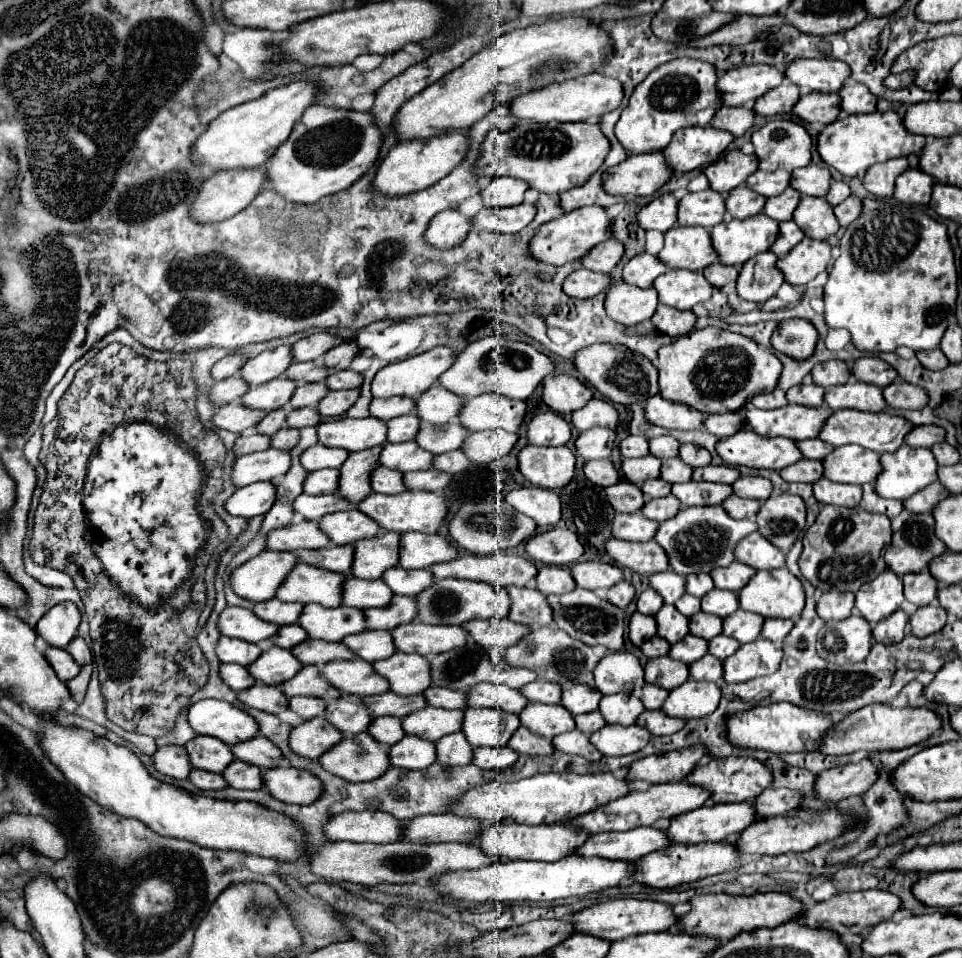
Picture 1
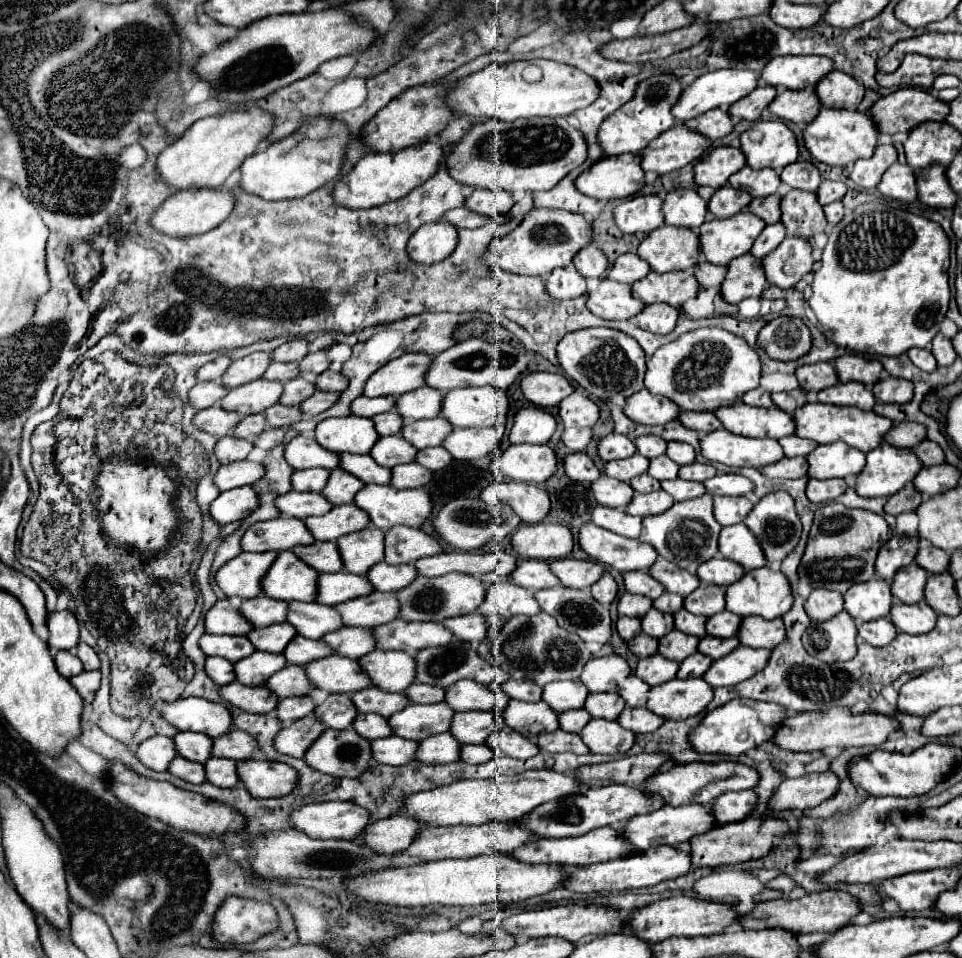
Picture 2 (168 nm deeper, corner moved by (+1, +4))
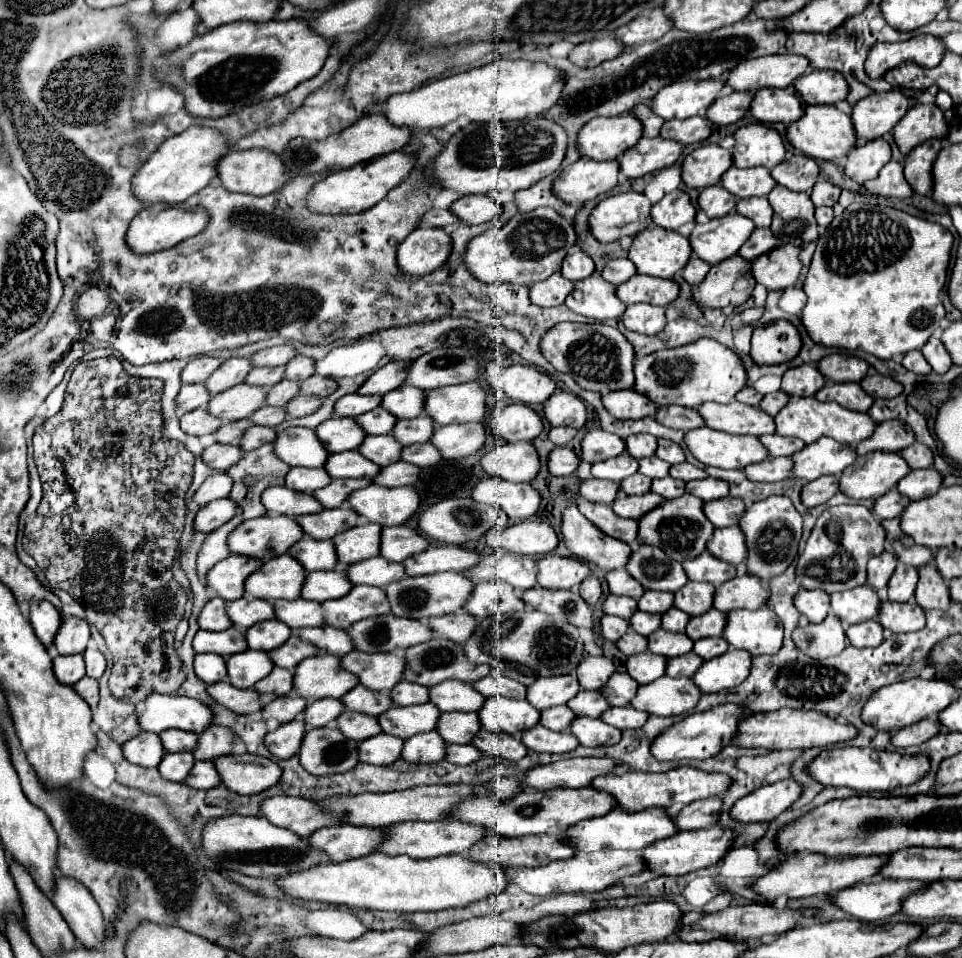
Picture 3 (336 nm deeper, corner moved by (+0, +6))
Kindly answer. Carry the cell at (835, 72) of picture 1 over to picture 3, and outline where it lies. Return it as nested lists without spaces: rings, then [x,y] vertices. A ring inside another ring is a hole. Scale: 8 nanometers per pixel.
[[[795,54],[763,56],[745,60],[727,74],[727,84],[735,90],[757,92],[761,88],[787,88],[809,68],[807,58]]]

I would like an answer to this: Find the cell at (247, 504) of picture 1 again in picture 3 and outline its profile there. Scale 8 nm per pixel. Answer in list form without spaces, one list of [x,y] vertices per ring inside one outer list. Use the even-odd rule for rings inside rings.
[[[219,498],[199,510],[195,518],[195,530],[211,532],[223,526],[223,522],[229,522],[233,516],[235,516],[235,502],[231,502],[231,498]]]

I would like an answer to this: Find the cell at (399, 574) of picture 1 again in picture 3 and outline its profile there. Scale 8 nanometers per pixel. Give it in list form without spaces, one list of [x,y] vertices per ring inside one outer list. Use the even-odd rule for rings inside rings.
[[[375,556],[357,562],[355,566],[349,566],[347,578],[353,585],[365,584],[384,588],[392,582],[399,582],[399,578],[405,578],[405,570],[401,564],[393,564],[381,556]]]

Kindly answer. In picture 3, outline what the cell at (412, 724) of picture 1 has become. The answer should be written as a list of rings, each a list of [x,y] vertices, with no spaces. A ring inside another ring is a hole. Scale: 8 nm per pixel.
[[[425,702],[417,706],[393,706],[385,714],[381,714],[377,720],[385,734],[407,740],[415,734],[435,730],[439,716],[441,716],[441,710],[433,702]]]

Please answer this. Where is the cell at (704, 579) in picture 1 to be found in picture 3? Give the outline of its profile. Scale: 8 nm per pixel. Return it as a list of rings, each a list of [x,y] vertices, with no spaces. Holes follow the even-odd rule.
[[[653,546],[635,548],[627,564],[627,570],[647,590],[677,592],[689,582],[681,562],[667,558],[663,550],[653,548]]]

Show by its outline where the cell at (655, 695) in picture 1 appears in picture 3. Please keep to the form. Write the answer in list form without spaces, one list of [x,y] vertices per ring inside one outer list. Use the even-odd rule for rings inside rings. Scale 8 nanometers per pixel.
[[[615,672],[607,686],[603,686],[599,692],[609,700],[611,706],[629,706],[637,688],[639,684],[627,672]]]

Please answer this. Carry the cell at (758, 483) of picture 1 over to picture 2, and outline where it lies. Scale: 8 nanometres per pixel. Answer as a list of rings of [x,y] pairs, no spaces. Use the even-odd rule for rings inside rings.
[[[716,474],[702,484],[706,488],[706,494],[710,496],[746,496],[754,488],[750,480],[736,474]]]

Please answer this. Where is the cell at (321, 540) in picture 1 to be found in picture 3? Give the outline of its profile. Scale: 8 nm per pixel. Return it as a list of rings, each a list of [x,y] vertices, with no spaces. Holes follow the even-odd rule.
[[[261,516],[245,520],[233,530],[227,544],[233,554],[245,554],[259,560],[271,560],[285,554],[303,538],[303,530],[289,516]]]

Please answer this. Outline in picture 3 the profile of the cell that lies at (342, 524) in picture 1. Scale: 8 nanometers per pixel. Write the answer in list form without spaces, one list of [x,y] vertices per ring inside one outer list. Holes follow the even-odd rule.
[[[333,508],[333,510],[323,510],[319,514],[307,514],[297,518],[303,532],[315,540],[331,540],[335,538],[335,534],[353,528],[357,520],[359,514],[355,514],[355,510],[351,508]]]

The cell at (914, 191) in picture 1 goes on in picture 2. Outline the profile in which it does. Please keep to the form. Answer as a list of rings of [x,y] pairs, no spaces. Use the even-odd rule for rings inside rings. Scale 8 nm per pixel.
[[[892,164],[880,184],[876,186],[880,194],[890,196],[894,200],[902,200],[902,202],[914,202],[916,200],[916,184],[914,184],[914,170],[908,164]]]

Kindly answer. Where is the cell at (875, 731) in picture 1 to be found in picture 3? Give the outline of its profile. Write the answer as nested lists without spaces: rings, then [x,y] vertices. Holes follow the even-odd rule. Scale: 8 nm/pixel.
[[[781,708],[775,712],[759,712],[751,714],[747,720],[739,724],[739,732],[733,744],[743,748],[769,748],[769,750],[785,750],[785,748],[825,748],[827,744],[839,744],[853,740],[859,730],[849,722],[839,722],[823,712],[813,710],[791,710]]]

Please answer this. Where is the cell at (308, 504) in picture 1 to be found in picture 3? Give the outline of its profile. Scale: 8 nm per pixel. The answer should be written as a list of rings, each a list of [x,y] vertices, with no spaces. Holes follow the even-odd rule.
[[[271,486],[261,496],[263,506],[269,514],[285,514],[285,516],[303,516],[315,514],[323,510],[319,500],[313,494],[295,492],[285,486]]]

